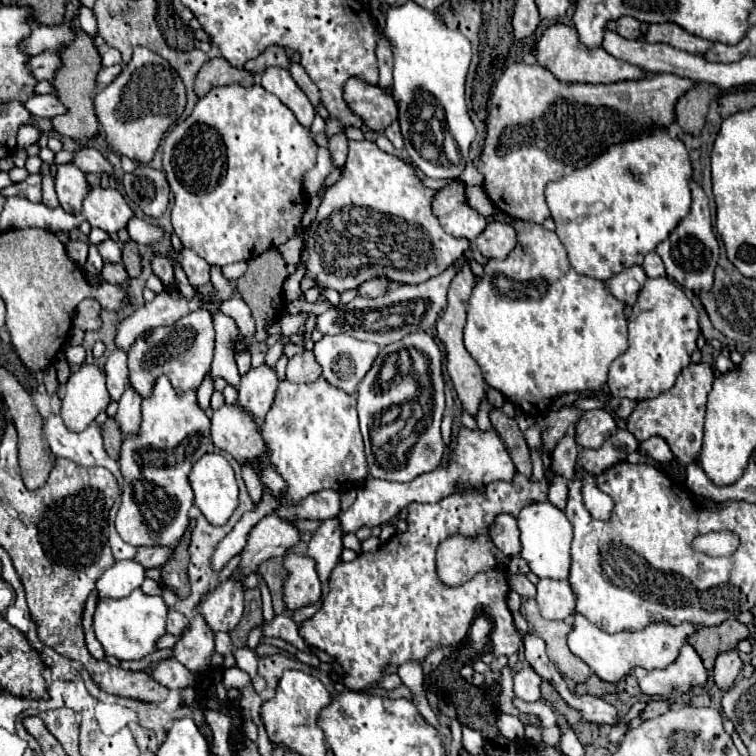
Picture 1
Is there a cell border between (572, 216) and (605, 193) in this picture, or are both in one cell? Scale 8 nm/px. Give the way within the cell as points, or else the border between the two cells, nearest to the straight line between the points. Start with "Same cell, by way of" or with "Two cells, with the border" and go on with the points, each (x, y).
Same cell, by way of (566, 205), (598, 185)

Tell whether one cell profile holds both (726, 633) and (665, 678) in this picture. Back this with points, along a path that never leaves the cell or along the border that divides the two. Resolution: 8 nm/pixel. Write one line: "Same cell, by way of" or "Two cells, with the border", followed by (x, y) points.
Two cells, with the border (687, 642), (692, 647), (694, 647), (696, 653), (698, 653), (699, 655), (699, 658), (702, 658), (704, 667), (706, 667), (706, 669), (710, 673)

